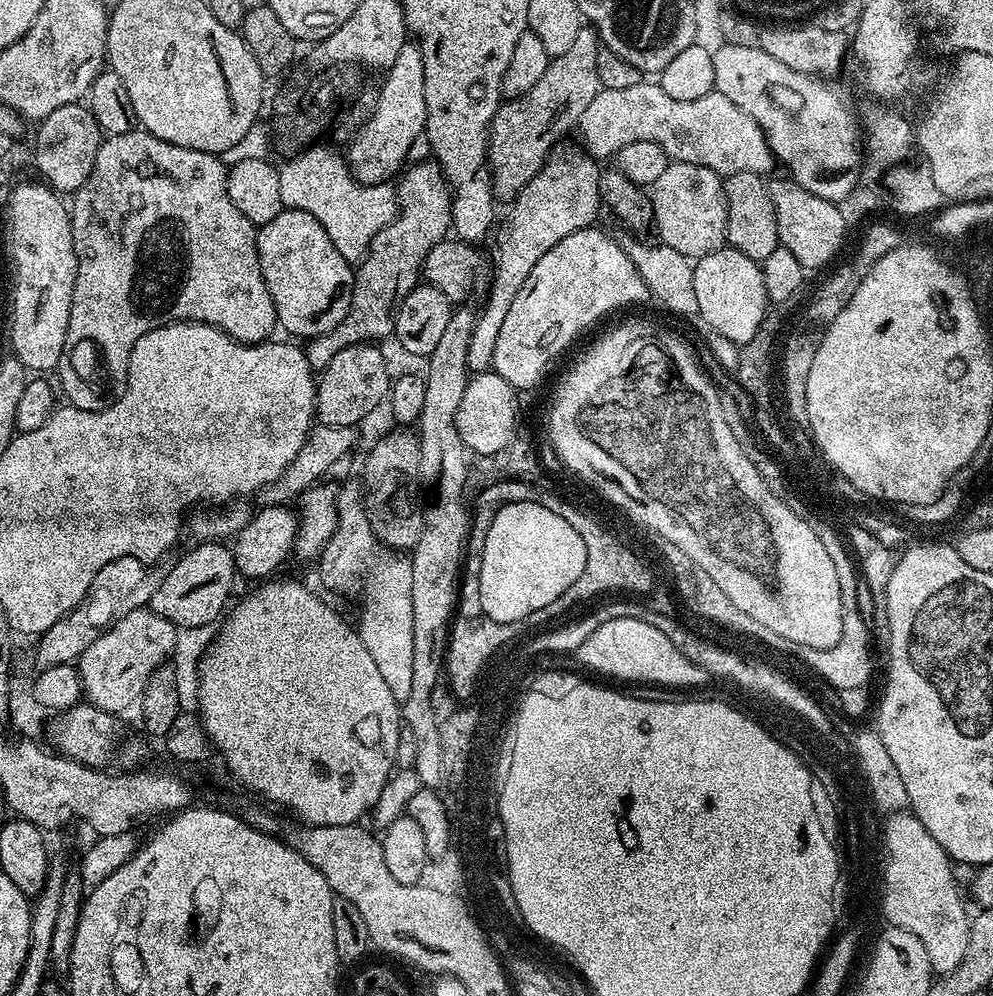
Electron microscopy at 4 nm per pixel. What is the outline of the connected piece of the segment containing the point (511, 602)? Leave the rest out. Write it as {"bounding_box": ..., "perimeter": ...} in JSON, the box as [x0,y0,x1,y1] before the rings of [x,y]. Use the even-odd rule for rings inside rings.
{"bounding_box":[482,502,586,624],"perimeter":[[[517,502],[516,508],[504,508],[488,532],[488,549],[484,551],[484,601],[482,610],[499,624],[513,624],[518,619],[549,606],[582,575],[586,567],[586,547],[578,530],[559,517],[554,510],[538,502]]]}

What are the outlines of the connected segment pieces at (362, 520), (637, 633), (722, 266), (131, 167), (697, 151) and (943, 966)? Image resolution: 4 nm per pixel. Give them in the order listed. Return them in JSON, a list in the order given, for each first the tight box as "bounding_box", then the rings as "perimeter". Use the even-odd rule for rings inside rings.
[{"bounding_box":[318,487,414,702],"perimeter":[[[341,487],[336,494],[338,510],[338,526],[326,542],[324,553],[320,555],[318,567],[320,576],[328,588],[336,592],[344,592],[347,588],[360,591],[360,624],[358,631],[366,650],[370,650],[370,658],[374,658],[386,686],[390,686],[390,694],[398,702],[408,699],[410,686],[414,683],[414,602],[412,601],[412,561],[407,555],[397,554],[380,543],[374,534],[370,522],[366,518],[362,492],[359,487]]]},{"bounding_box":[574,618,703,688],"perimeter":[[[615,618],[614,621],[604,622],[578,646],[574,653],[574,659],[584,668],[589,668],[592,672],[601,672],[604,676],[613,676],[616,680],[637,680],[640,684],[665,684],[666,687],[681,688],[685,683],[695,684],[696,680],[703,679],[703,672],[698,666],[693,667],[691,663],[680,656],[678,646],[670,642],[670,638],[656,632],[653,628],[648,628],[645,624],[636,623],[632,618]]]},{"bounding_box":[692,246,770,346],"perimeter":[[[725,246],[699,257],[692,273],[699,319],[704,319],[711,331],[722,334],[736,345],[743,346],[751,342],[761,331],[760,323],[770,309],[763,267],[757,261],[746,258],[746,254],[736,248]]]},{"bounding_box":[58,130,277,412],"perimeter":[[[133,130],[101,139],[98,154],[94,158],[94,166],[86,182],[82,182],[82,186],[71,197],[72,204],[70,200],[72,237],[76,251],[76,281],[74,298],[70,306],[70,326],[66,330],[66,346],[62,346],[58,373],[62,378],[65,401],[71,407],[87,412],[101,412],[103,408],[109,408],[122,395],[124,387],[128,384],[128,359],[134,350],[134,342],[138,342],[142,334],[155,328],[177,322],[209,324],[234,337],[240,344],[263,344],[271,337],[268,335],[271,334],[272,328],[277,327],[276,311],[274,298],[270,298],[270,290],[266,290],[266,282],[262,278],[258,262],[256,249],[258,228],[242,214],[242,210],[238,210],[238,206],[234,206],[234,202],[230,202],[228,170],[229,165],[221,162],[217,153],[174,146],[143,130]]]},{"bounding_box":[578,82,774,178],"perimeter":[[[642,82],[626,90],[601,88],[594,102],[582,110],[579,132],[578,140],[584,151],[600,162],[622,150],[622,146],[630,146],[630,142],[658,142],[669,161],[706,166],[722,178],[739,172],[764,176],[774,165],[772,151],[758,122],[715,90],[690,102],[678,102],[656,82]]]},{"bounding_box":[879,811,972,977],"perimeter":[[[911,811],[891,813],[883,822],[884,852],[888,861],[884,864],[879,911],[884,911],[891,927],[914,934],[914,938],[926,946],[926,958],[930,958],[937,977],[950,974],[950,970],[958,970],[958,964],[966,958],[972,925],[970,912],[964,909],[964,900],[956,885],[954,862]]]}]

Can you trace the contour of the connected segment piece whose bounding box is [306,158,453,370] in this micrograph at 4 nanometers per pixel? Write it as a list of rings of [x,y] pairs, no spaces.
[[[427,159],[421,164],[414,165],[415,163],[413,163],[399,177],[399,180],[401,179],[400,184],[395,185],[398,211],[386,227],[378,230],[378,234],[374,234],[374,238],[368,247],[368,255],[359,261],[358,267],[355,269],[356,281],[352,291],[350,310],[346,314],[346,318],[334,330],[330,330],[321,336],[313,336],[307,341],[306,351],[312,369],[323,370],[330,362],[330,358],[334,358],[334,354],[338,354],[338,350],[355,344],[380,342],[383,336],[391,337],[396,331],[396,309],[402,297],[410,294],[410,290],[415,288],[421,279],[426,254],[430,254],[430,250],[434,250],[436,243],[449,235],[452,227],[453,193],[449,189],[448,181],[445,180],[440,165],[435,159]]]

